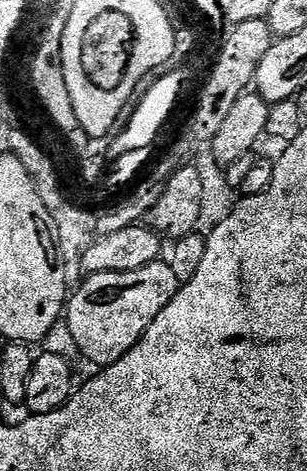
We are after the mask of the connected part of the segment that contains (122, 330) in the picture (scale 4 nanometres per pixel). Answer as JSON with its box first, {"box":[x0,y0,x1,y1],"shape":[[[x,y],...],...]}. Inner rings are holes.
{"box":[65,259,181,367],"shape":[[[160,259],[128,273],[92,273],[79,290],[70,294],[65,310],[65,320],[73,339],[77,339],[80,354],[88,357],[95,367],[106,367],[117,363],[145,335],[145,331],[169,307],[169,303],[179,294],[181,283],[173,275],[173,267],[166,260]]]}

